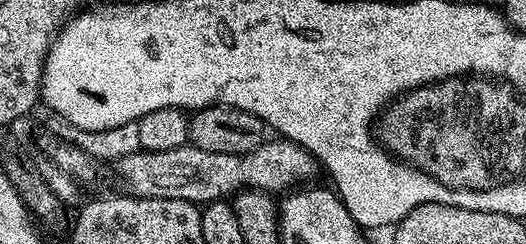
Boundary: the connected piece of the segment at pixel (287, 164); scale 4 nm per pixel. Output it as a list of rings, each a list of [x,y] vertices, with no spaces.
[[[270,138],[245,155],[207,153],[186,145],[166,151],[136,151],[118,158],[117,175],[126,192],[135,199],[182,199],[204,205],[228,200],[239,191],[252,189],[270,193],[289,193],[308,184],[319,172],[317,158],[290,139]]]

